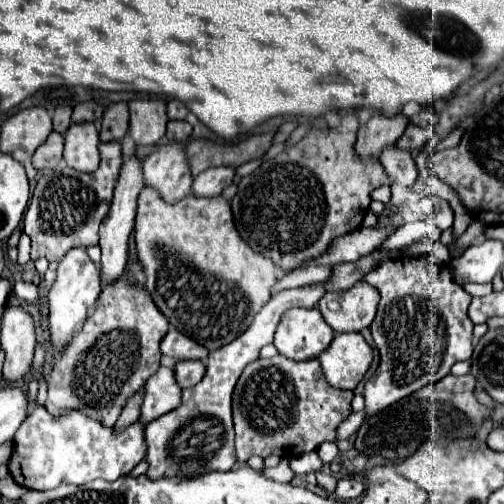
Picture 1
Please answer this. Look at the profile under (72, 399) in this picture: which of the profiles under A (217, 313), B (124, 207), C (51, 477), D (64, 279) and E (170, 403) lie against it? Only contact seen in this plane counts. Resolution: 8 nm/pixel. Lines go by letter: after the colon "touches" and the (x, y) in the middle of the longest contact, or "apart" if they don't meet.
A: touches (157, 306)
B: touches (113, 282)
C: touches (81, 412)
D: touches (81, 325)
E: touches (151, 375)

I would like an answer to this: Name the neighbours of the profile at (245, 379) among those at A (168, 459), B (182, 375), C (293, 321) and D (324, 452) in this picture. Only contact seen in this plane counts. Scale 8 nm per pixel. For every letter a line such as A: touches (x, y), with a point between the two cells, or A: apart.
A: touches (232, 410)
B: apart
C: touches (295, 359)
D: touches (324, 442)

